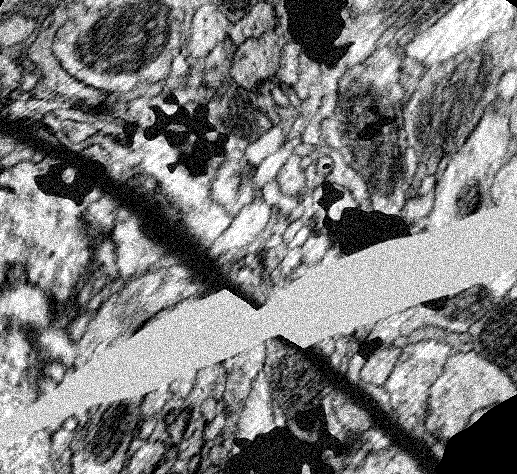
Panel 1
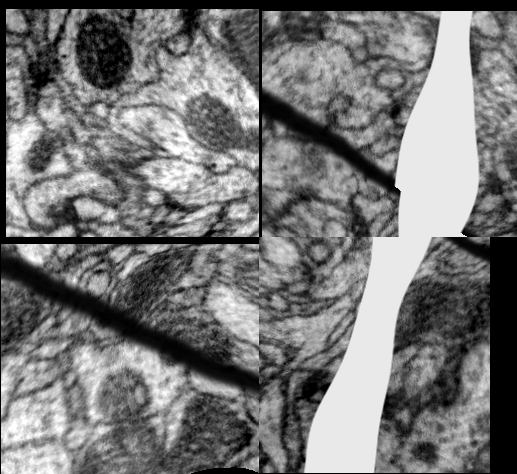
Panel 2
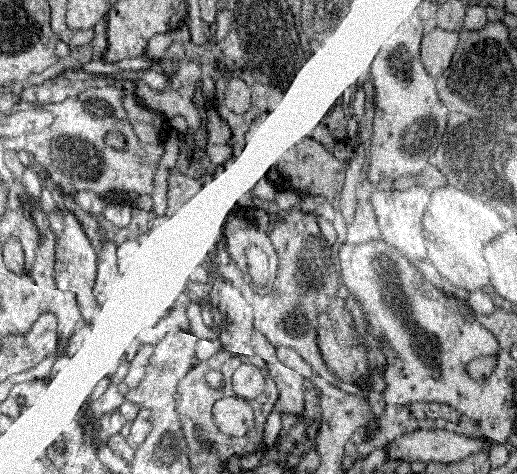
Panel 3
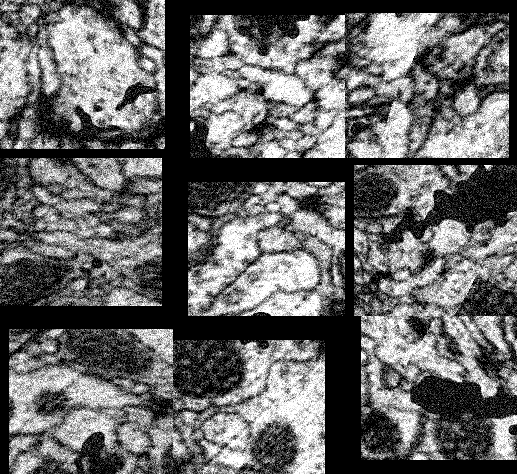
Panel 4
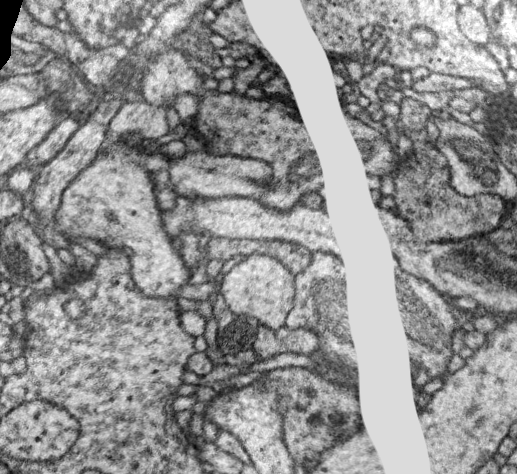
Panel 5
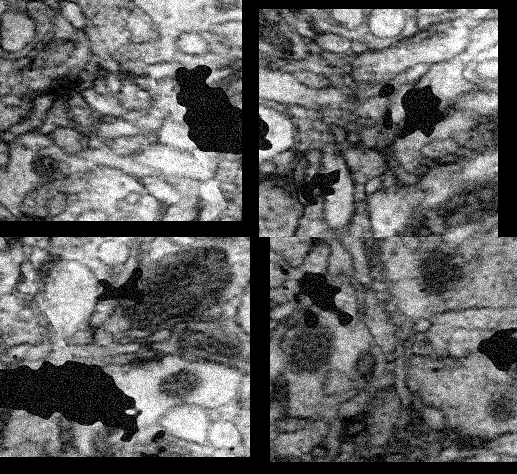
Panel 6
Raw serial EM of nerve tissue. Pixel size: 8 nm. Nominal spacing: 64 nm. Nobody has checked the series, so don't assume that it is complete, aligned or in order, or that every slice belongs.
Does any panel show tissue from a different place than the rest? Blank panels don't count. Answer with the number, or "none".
5

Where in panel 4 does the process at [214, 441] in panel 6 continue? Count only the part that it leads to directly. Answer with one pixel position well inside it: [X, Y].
[133, 438]

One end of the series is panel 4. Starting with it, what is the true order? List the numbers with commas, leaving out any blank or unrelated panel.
4, 1, 2, 3, 6

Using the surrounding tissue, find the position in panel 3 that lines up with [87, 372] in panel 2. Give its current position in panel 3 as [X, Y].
[380, 170]

